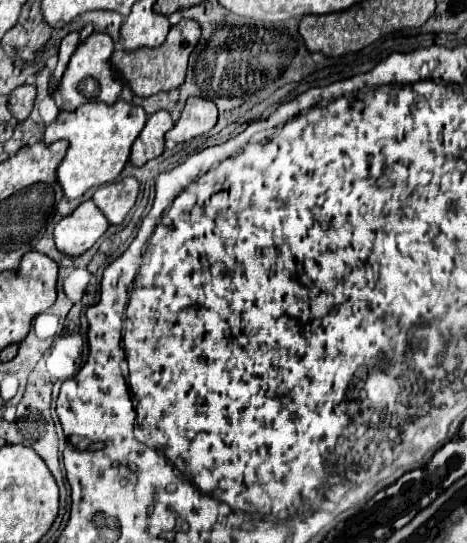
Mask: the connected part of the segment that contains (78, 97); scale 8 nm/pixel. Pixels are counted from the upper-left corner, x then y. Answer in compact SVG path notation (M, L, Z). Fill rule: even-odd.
M93 32L87 40L81 40L65 68L65 74L61 76L57 90L53 92L55 104L67 112L75 112L81 104L85 104L89 100L93 100L93 102L101 100L105 104L113 104L123 88L123 82L117 80L117 74L113 72L113 68L109 64L111 54L113 54L113 40L109 34ZM99 80L101 80L101 88L99 88Z

